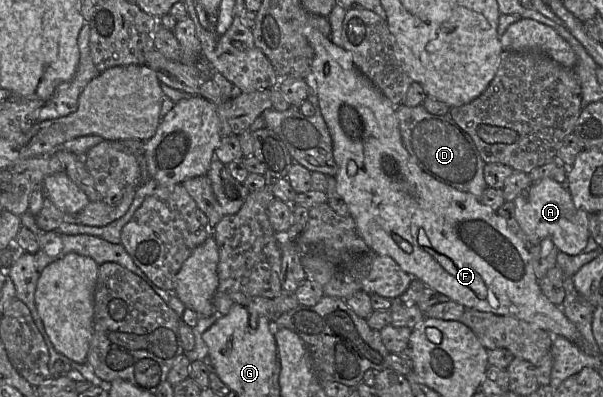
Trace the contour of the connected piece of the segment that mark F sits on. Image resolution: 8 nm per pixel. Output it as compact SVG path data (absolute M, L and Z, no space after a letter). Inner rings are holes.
M305 25L302 29L302 34L306 37L314 50L311 75L316 80L316 96L319 101L320 111L330 130L333 140L333 157L338 165L338 173L335 176L337 192L347 205L349 214L354 220L361 237L369 247L370 251L374 254L389 256L412 278L417 278L426 287L432 288L438 293L448 296L451 301L473 308L477 311L514 317L535 325L549 332L553 336L562 336L583 347L585 343L583 342L575 325L567 319L560 307L552 304L542 293L539 286L539 280L536 278L531 264L531 254L529 250L531 245L524 243L521 239L519 239L508 227L507 221L503 217L499 216L496 211L486 205L483 205L476 196L469 192L458 190L450 183L436 178L422 169L412 159L402 143L399 123L396 115L396 106L393 105L391 101L386 98L380 90L377 89L355 66L350 52L335 45L330 40L330 37L324 36L319 30L311 25Z

